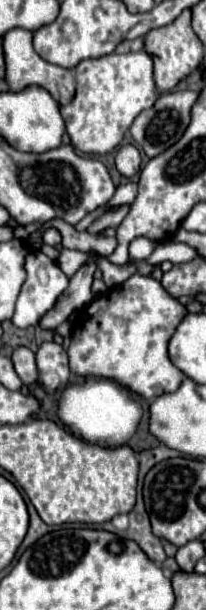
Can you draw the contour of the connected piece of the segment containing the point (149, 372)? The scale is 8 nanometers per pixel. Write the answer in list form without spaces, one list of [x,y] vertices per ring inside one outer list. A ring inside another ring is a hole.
[[[132,275],[128,281],[96,297],[84,311],[86,317],[76,323],[68,347],[70,371],[74,375],[112,379],[144,399],[178,389],[184,373],[168,357],[168,339],[186,315],[186,307],[160,281],[150,275]],[[84,329],[88,329],[86,335],[82,335]]]

